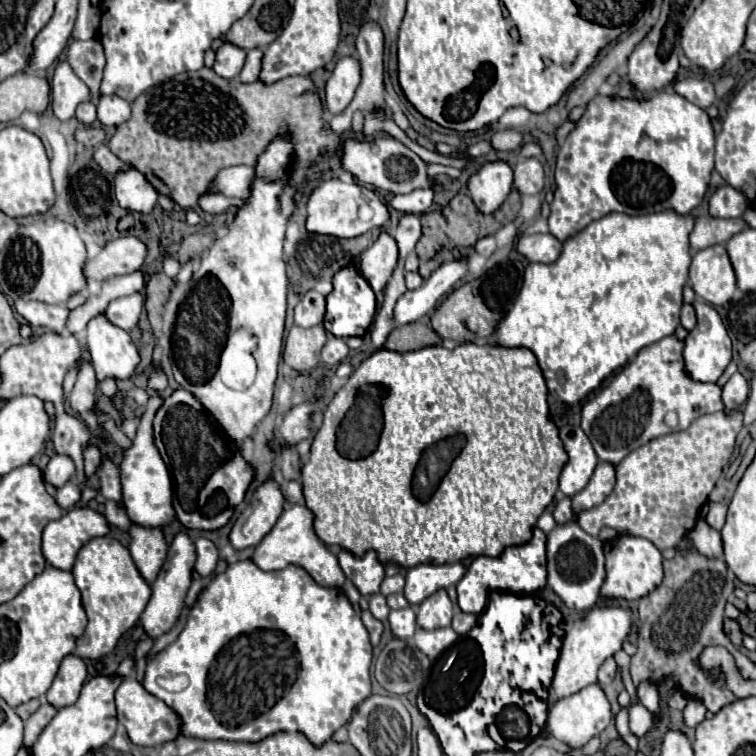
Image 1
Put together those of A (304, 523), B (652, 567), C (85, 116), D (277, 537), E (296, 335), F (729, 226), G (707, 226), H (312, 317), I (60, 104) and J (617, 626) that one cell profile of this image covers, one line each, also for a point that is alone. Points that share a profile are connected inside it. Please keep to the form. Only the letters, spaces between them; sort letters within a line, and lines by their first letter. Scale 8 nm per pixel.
A D
B
C
E
F G
H
I
J

